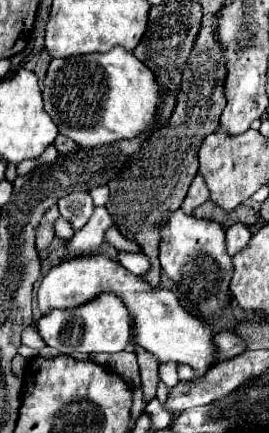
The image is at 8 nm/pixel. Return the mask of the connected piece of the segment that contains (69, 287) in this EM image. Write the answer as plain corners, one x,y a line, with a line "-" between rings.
91,254
73,258
71,262
61,262
55,266
41,282
37,292
37,306
41,312
53,308
77,308
87,304
101,292
113,292
119,296
133,318
133,340
143,350
151,352
159,362
179,362
193,366
199,376
207,372
213,362
215,346
213,346
213,332
207,322
191,316
177,300
171,290
153,288
143,278
133,276
125,270
117,260
111,260
103,254

